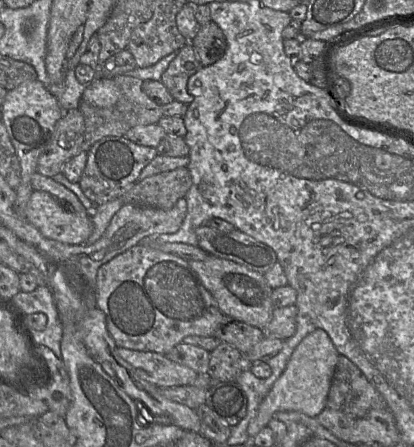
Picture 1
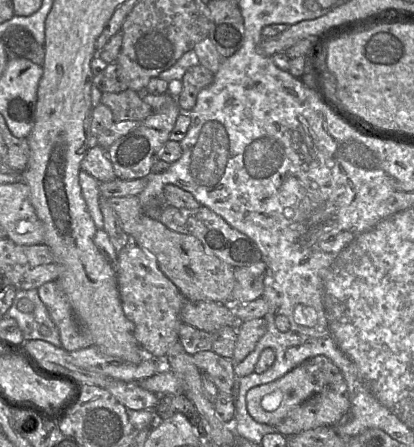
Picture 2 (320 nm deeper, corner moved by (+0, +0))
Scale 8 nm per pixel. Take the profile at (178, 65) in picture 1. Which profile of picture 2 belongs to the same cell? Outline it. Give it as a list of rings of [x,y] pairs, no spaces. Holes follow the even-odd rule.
[[[201,64],[191,66],[181,80],[177,103],[181,112],[189,112],[196,104],[198,93],[212,84],[214,74]]]

